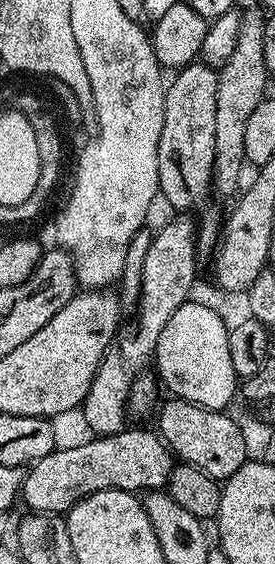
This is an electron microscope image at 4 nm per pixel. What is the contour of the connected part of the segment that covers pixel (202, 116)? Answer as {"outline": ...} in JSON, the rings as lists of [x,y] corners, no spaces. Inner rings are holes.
{"outline":[[[197,60],[183,67],[167,83],[164,92],[162,136],[158,140],[160,194],[176,212],[200,206],[213,193],[214,104],[218,92],[217,71]]]}

